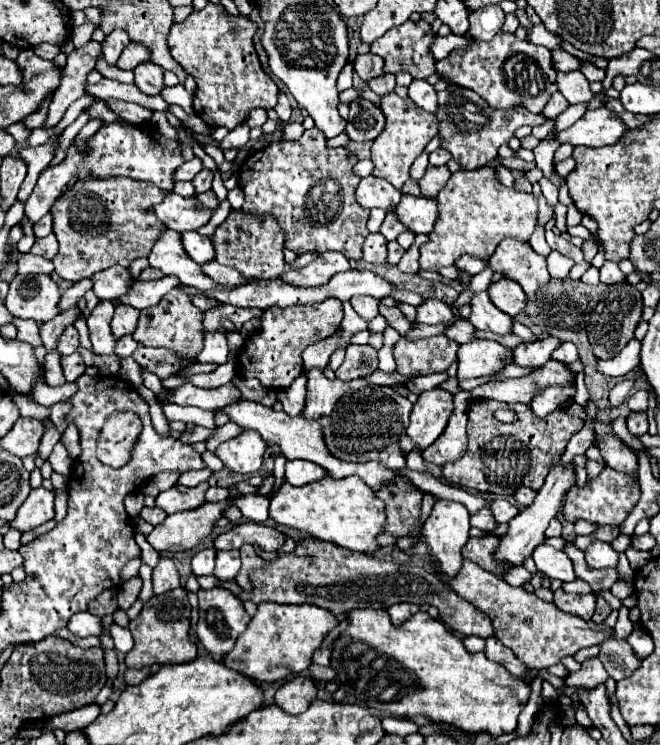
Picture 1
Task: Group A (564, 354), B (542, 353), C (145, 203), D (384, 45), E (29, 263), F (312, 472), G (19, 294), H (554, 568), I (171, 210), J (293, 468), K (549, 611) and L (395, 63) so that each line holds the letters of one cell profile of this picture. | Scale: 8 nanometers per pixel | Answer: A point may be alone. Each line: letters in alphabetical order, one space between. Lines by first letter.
A
B
C
D L
E
F J
G
H
I
K

